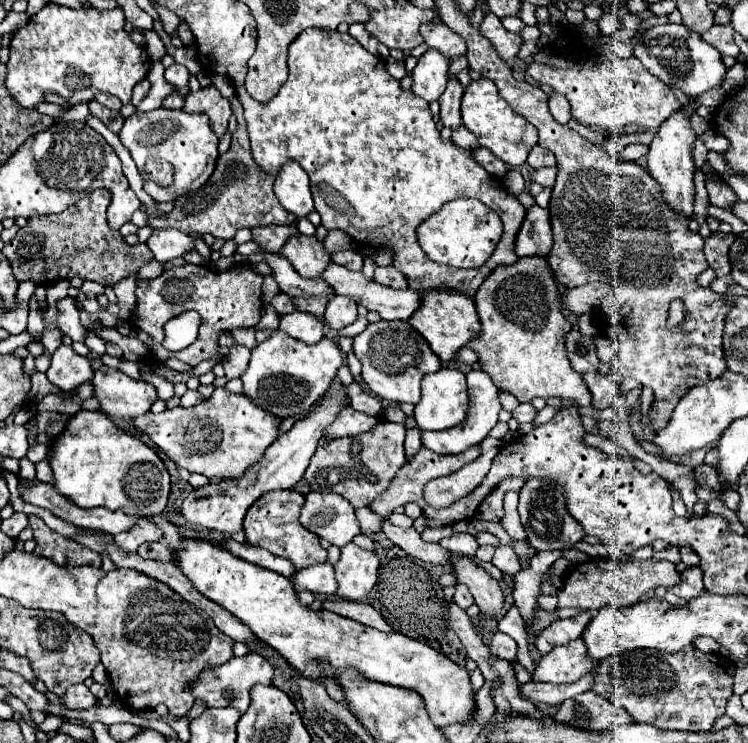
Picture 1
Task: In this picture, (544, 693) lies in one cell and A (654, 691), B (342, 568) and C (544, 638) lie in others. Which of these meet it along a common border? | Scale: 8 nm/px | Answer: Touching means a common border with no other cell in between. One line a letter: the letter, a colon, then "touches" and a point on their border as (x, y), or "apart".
A: touches (593, 680)
B: apart
C: apart

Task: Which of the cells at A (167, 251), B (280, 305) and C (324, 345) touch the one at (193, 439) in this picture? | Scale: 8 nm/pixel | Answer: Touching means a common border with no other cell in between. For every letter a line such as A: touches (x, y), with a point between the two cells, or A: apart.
A: apart
B: apart
C: touches (260, 407)

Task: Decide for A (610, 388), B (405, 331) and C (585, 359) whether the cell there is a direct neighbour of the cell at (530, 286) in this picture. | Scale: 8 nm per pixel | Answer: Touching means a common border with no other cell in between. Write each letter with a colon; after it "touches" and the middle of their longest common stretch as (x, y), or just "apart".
A: touches (587, 388)
B: apart
C: touches (568, 355)

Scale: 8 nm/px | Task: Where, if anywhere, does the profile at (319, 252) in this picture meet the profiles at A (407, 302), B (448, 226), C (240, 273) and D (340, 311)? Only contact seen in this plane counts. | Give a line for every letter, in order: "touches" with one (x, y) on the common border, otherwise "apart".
A: touches (325, 269)
B: apart
C: apart
D: apart

